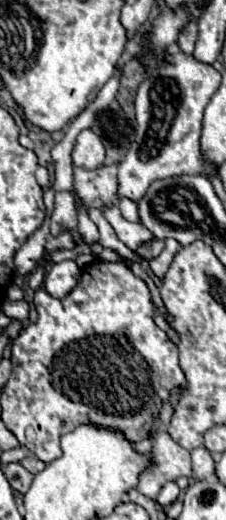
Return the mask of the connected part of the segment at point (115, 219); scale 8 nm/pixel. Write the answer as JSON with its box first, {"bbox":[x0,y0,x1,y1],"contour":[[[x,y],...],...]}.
{"bbox":[103,204,153,250],"contour":[[[115,204],[109,206],[109,208],[105,208],[103,214],[105,214],[107,222],[113,226],[117,238],[119,238],[127,248],[137,250],[143,242],[153,240],[153,234],[149,234],[149,230],[145,230],[145,226],[127,222],[127,220],[121,216],[121,212],[119,212],[119,208],[117,208]]]}

